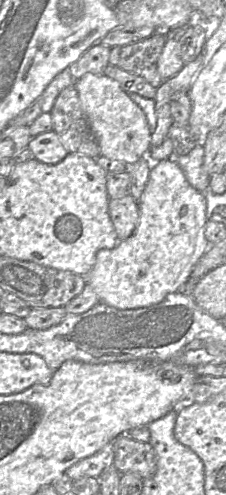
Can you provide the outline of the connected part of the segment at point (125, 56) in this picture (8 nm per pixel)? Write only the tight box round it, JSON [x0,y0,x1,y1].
[109,32,167,87]

